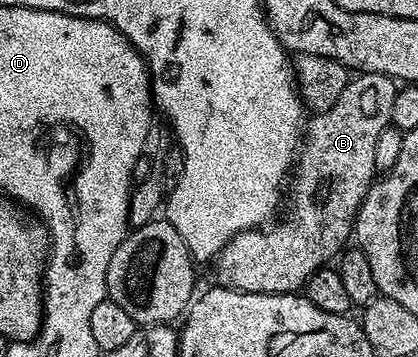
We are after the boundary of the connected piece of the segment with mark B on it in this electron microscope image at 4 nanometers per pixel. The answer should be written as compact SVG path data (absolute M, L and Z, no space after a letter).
M386 73L353 76L338 103L334 103L330 111L315 114L307 122L286 189L288 214L284 222L281 225L269 224L265 229L247 229L234 235L214 259L217 286L243 293L296 293L303 290L316 269L325 268L331 262L328 260L332 256L333 260L349 244L356 224L356 212L378 173L374 167L374 147L378 144L378 135L382 135L382 131L392 124L390 111L394 107L397 88L397 82Z

